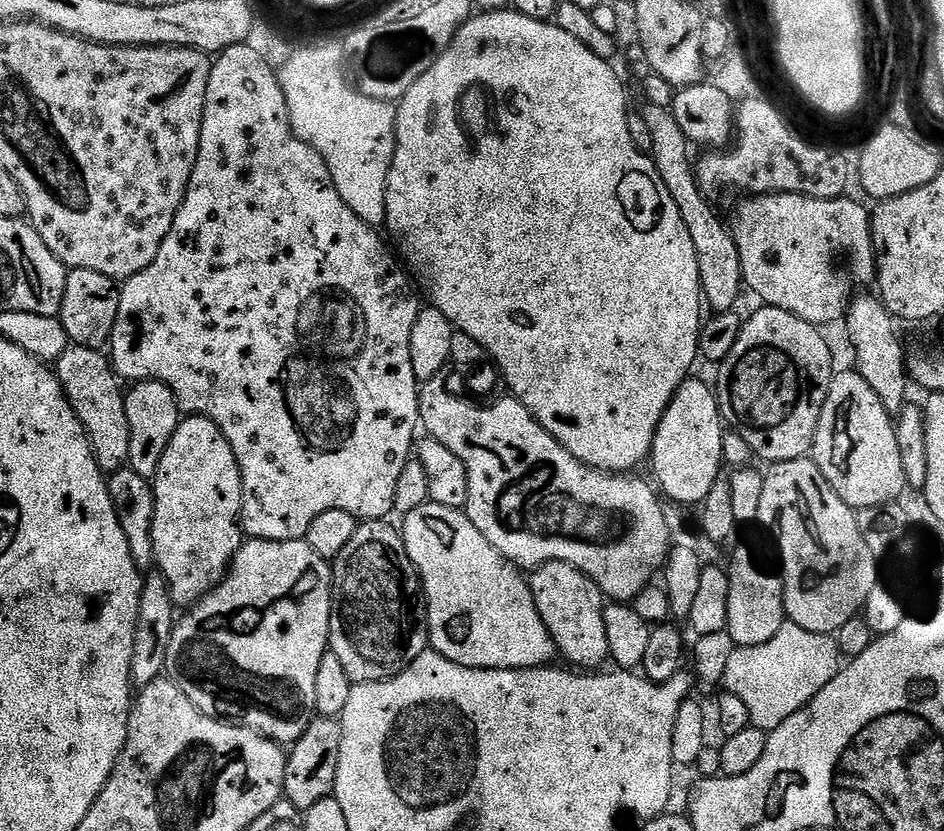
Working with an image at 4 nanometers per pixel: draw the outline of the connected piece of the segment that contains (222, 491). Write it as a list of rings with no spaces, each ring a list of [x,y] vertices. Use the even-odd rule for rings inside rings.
[[[191,414],[185,415],[181,419],[180,424],[174,430],[174,438],[170,438],[170,442],[166,446],[166,450],[160,459],[160,464],[155,470],[154,491],[156,493],[156,509],[154,510],[154,518],[152,519],[152,555],[154,557],[155,567],[158,569],[159,575],[168,581],[168,588],[172,591],[173,605],[194,605],[202,597],[207,596],[212,589],[217,588],[224,580],[224,577],[228,575],[232,560],[236,557],[236,552],[240,549],[242,543],[242,525],[240,523],[240,514],[244,507],[244,483],[242,482],[242,474],[240,473],[240,467],[238,466],[236,455],[230,446],[230,442],[226,442],[222,430],[215,422],[205,416],[194,416]]]

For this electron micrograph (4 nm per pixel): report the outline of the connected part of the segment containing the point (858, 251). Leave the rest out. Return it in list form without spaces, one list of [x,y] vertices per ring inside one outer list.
[[[777,192],[771,196],[753,196],[745,199],[744,205],[736,212],[736,221],[730,224],[731,236],[736,241],[738,254],[741,258],[741,270],[743,272],[743,283],[747,291],[752,291],[754,295],[761,296],[763,303],[769,308],[786,310],[798,318],[817,326],[832,324],[835,320],[843,321],[845,319],[848,305],[852,303],[858,290],[868,290],[876,284],[876,247],[872,245],[872,217],[869,209],[863,208],[860,204],[855,204],[849,198],[839,200],[819,200],[809,196],[799,196],[798,194],[786,194]]]

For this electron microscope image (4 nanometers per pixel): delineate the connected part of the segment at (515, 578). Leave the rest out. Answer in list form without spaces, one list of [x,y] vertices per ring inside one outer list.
[[[423,503],[409,510],[402,523],[402,535],[410,562],[420,575],[422,595],[428,609],[431,647],[438,654],[471,668],[542,668],[551,665],[552,656],[557,655],[556,643],[538,614],[525,573],[494,550],[494,546],[482,538],[482,530],[478,530],[461,509]]]

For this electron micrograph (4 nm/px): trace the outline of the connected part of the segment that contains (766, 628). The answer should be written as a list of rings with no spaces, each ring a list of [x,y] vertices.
[[[736,548],[732,552],[732,561],[726,564],[728,582],[730,584],[730,602],[728,603],[728,627],[726,631],[732,636],[736,646],[762,646],[762,642],[770,642],[782,630],[786,623],[784,615],[784,581],[775,571],[772,572],[756,557],[752,548]]]

